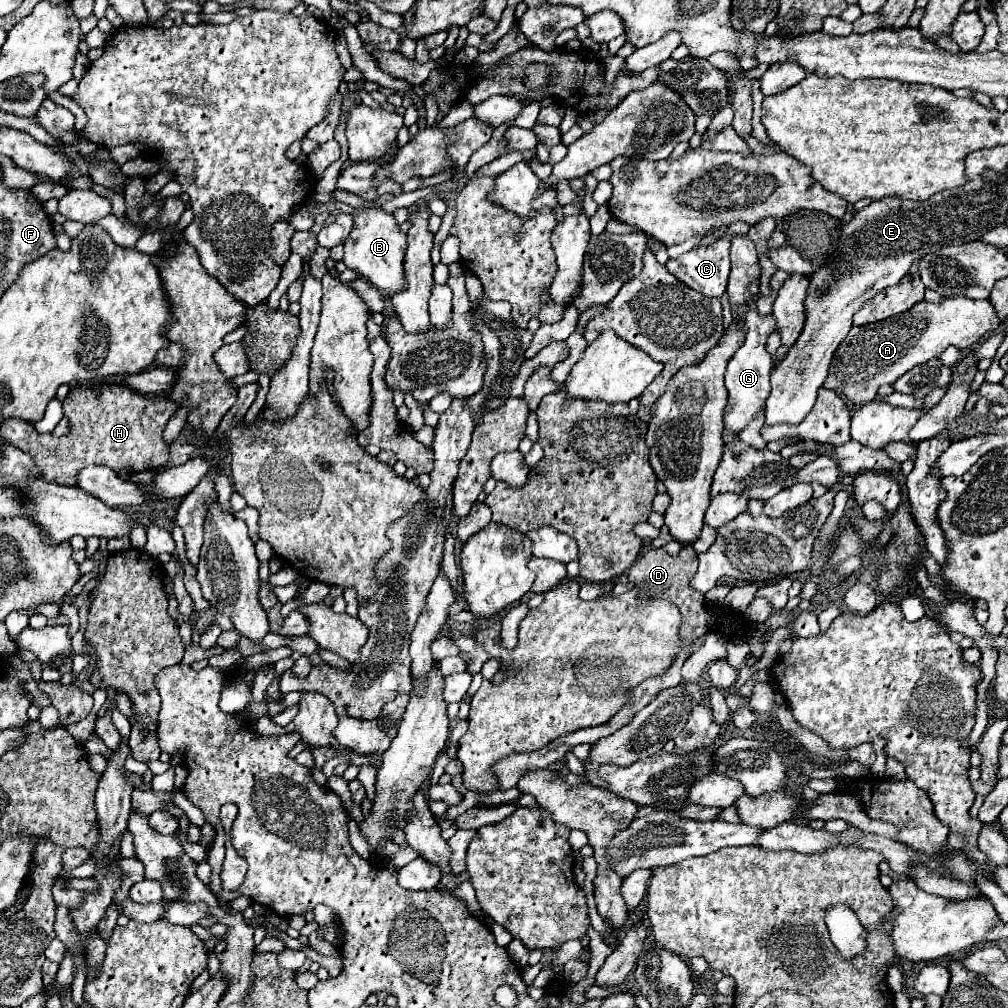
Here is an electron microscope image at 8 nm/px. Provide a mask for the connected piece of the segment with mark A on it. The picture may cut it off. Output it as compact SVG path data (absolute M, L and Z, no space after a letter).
M942 297L940 303L920 301L910 311L896 317L864 327L852 327L834 353L824 387L834 389L856 405L864 405L876 397L880 385L892 385L912 367L938 357L948 345L970 349L996 327L996 311L988 301L972 301L968 297Z

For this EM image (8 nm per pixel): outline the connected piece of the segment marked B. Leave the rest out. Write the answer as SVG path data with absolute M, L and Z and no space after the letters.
M311 197L311 205L316 205L319 213L339 209L354 217L354 227L352 227L352 231L350 231L350 235L344 243L344 263L346 263L346 267L358 271L360 277L370 281L388 299L406 289L406 279L404 279L406 235L398 229L398 223L396 223L394 215L384 213L380 209L358 209L358 211L354 211L349 205L337 201L319 204L313 197Z

